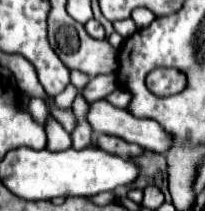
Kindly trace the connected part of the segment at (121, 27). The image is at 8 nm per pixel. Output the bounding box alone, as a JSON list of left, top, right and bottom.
[113,19,137,39]

